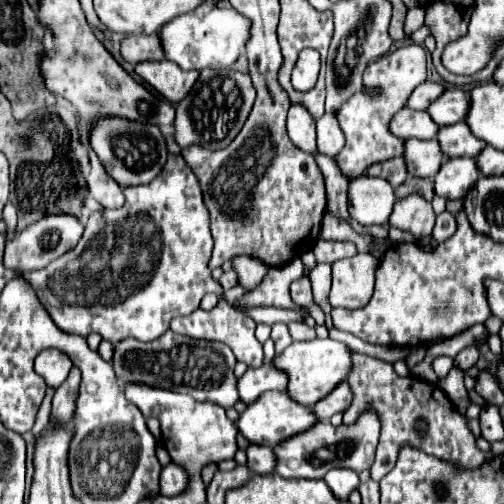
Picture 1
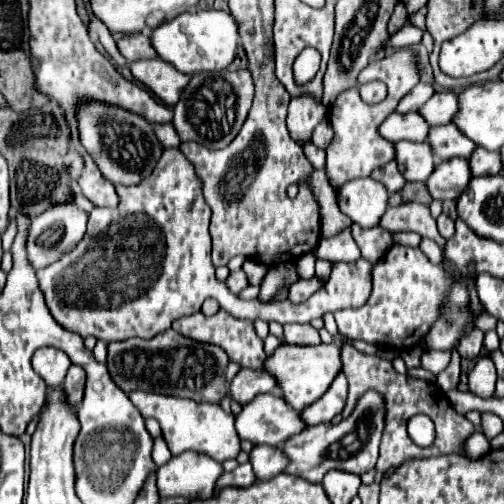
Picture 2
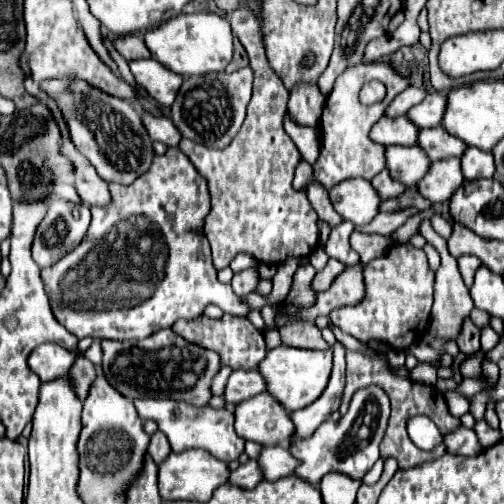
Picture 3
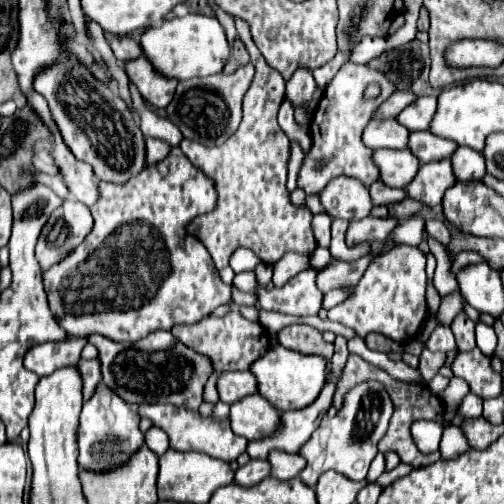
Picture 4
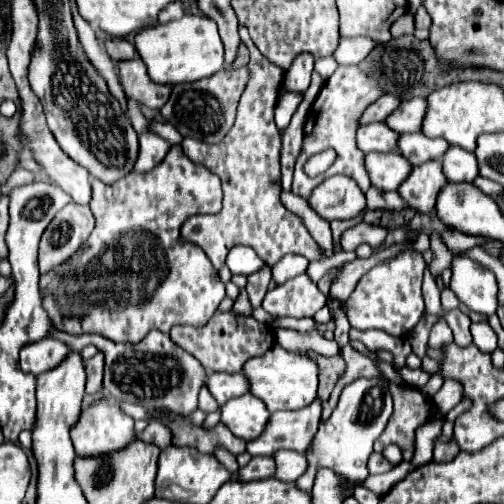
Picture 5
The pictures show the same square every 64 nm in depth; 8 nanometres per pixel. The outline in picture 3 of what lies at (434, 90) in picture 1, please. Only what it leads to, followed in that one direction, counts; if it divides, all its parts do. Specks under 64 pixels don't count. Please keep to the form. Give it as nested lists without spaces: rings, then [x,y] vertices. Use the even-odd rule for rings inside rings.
[[[410,86],[406,88],[402,94],[398,94],[394,98],[394,102],[388,106],[388,116],[402,116],[408,112],[408,108],[420,104],[424,100],[424,96],[428,96],[428,92],[424,88],[416,88],[416,86]]]

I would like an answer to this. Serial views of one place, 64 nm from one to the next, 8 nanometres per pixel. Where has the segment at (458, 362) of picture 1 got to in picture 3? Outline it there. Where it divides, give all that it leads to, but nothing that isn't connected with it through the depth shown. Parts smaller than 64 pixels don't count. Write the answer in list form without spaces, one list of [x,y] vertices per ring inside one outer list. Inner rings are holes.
[[[466,320],[464,322],[464,328],[462,328],[462,334],[458,336],[458,346],[460,346],[460,352],[466,354],[466,356],[472,356],[476,352],[480,352],[480,328],[472,324],[472,320]]]

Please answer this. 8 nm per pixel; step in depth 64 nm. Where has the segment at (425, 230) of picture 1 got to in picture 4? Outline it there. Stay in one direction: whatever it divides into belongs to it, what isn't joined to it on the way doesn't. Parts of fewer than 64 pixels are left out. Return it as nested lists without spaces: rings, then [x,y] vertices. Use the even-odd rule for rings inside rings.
[[[376,216],[350,222],[348,236],[346,236],[348,246],[354,246],[356,242],[364,242],[364,240],[386,240],[396,226],[398,226],[396,218],[376,218]],[[428,234],[428,242],[430,242],[430,248],[432,248],[432,252],[436,256],[436,262],[438,262],[434,278],[432,278],[432,284],[434,284],[436,292],[440,294],[440,298],[452,294],[452,292],[460,292],[460,288],[456,284],[456,272],[450,272],[452,258],[446,252],[444,244],[440,244],[438,240],[434,240],[430,234]]]

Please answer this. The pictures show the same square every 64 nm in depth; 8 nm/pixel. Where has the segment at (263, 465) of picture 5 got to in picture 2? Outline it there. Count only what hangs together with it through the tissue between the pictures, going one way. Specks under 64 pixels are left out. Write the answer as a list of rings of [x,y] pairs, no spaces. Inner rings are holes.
[[[242,464],[232,472],[224,472],[220,476],[220,480],[216,480],[214,494],[220,492],[220,488],[224,488],[224,486],[242,486],[242,488],[250,486],[250,484],[254,484],[254,480],[256,480],[256,476],[252,472],[252,466],[250,464]]]

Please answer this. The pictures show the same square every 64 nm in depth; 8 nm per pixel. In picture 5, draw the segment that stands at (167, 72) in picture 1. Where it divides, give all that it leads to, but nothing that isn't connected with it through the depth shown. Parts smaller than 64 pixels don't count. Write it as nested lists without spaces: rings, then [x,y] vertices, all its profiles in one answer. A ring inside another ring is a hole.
[[[140,58],[124,60],[116,68],[126,96],[134,98],[138,104],[148,108],[162,108],[168,102],[172,88],[168,88],[168,84],[152,84],[152,80],[148,80],[148,70]]]

